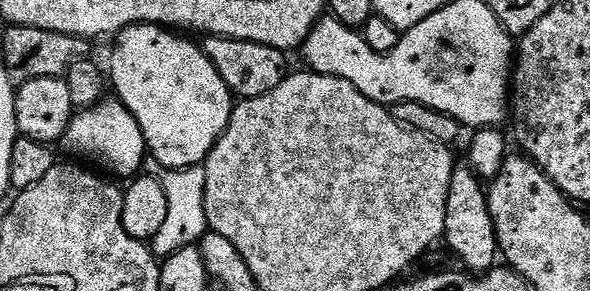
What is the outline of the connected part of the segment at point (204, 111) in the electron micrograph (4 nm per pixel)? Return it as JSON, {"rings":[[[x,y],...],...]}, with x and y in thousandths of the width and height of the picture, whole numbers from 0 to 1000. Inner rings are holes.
{"rings":[[[236,79],[225,93],[215,93],[212,107],[205,107],[195,124],[190,162],[190,258],[186,244],[186,299],[193,309],[195,337],[214,361],[214,375],[220,375],[220,388],[227,402],[227,416],[234,416],[234,430],[241,443],[241,471],[244,474],[244,502],[249,529],[258,533],[273,560],[273,577],[288,588],[310,588],[327,574],[337,574],[346,550],[353,543],[354,526],[363,512],[363,498],[376,471],[376,457],[383,443],[383,430],[393,399],[393,371],[397,364],[397,330],[388,313],[383,278],[376,278],[376,265],[369,251],[369,237],[363,237],[363,223],[356,210],[356,196],[349,196],[344,158],[337,144],[324,148],[324,131],[314,127],[310,117],[300,113],[297,103],[271,93],[264,79]]]}

